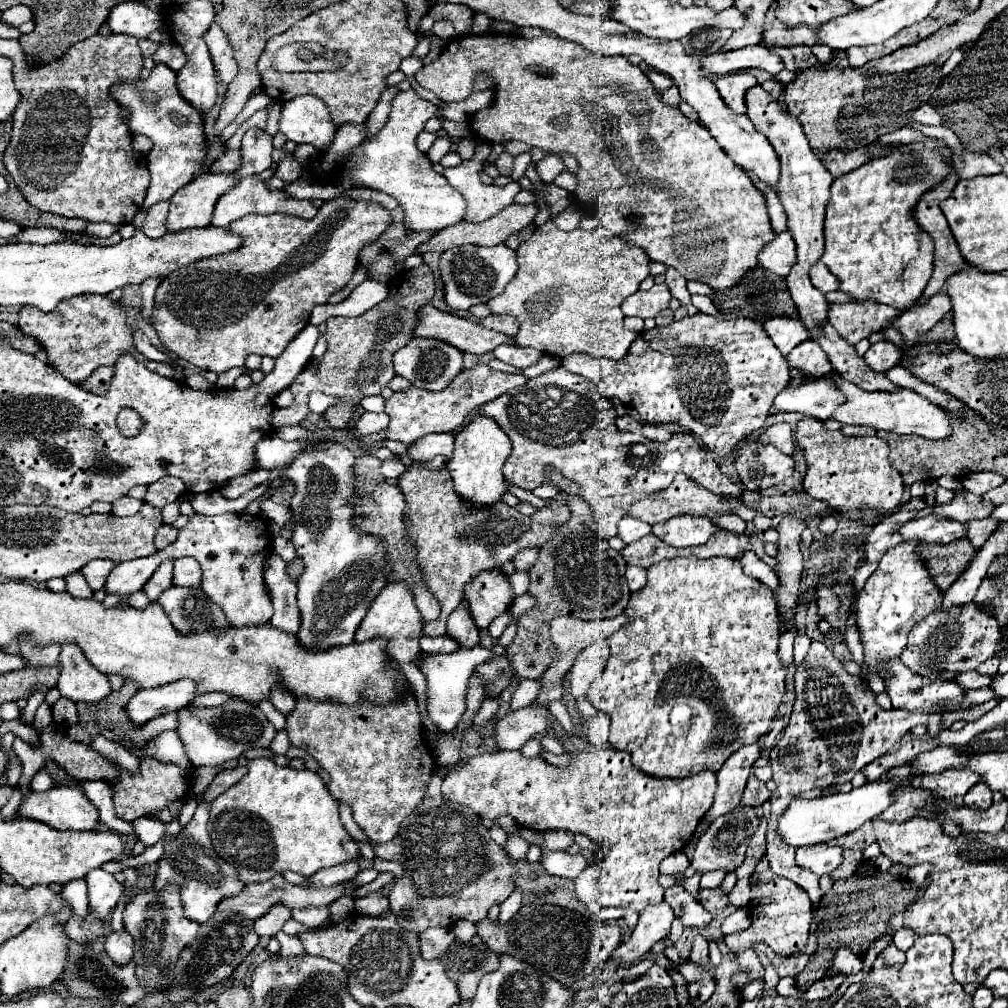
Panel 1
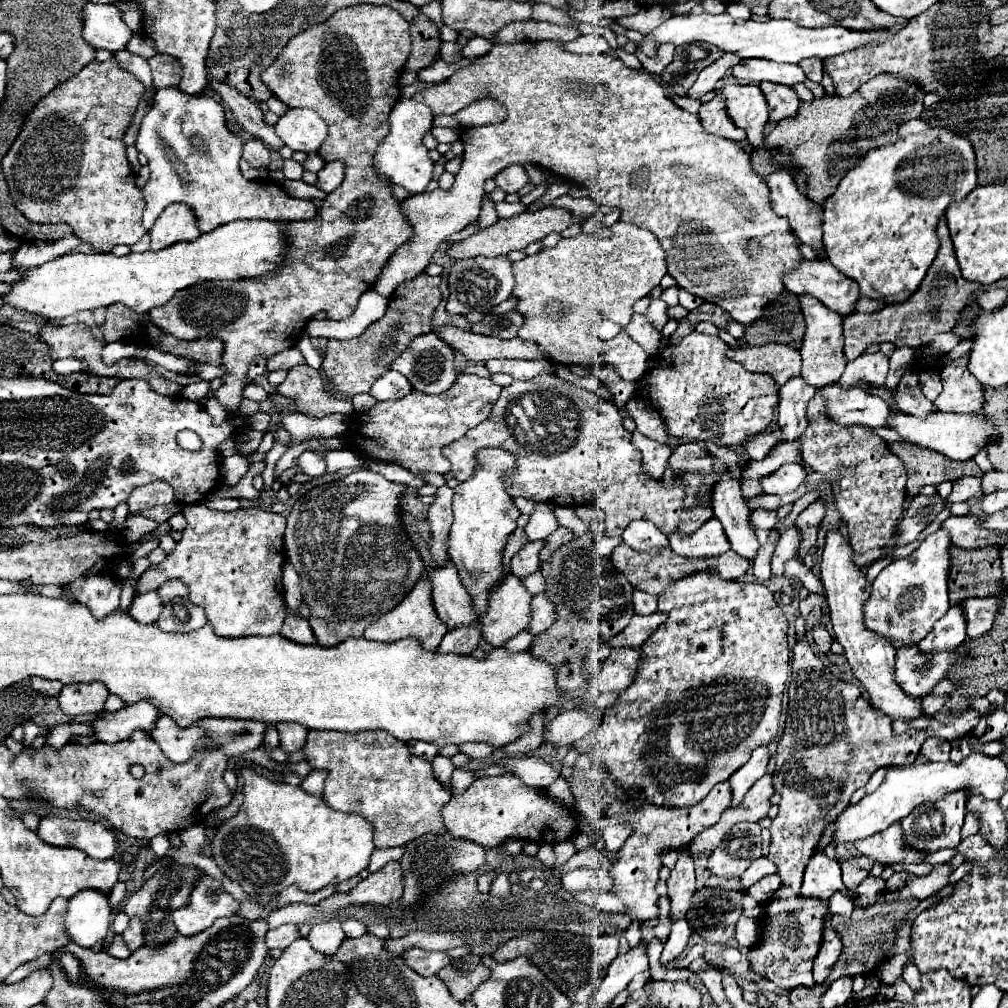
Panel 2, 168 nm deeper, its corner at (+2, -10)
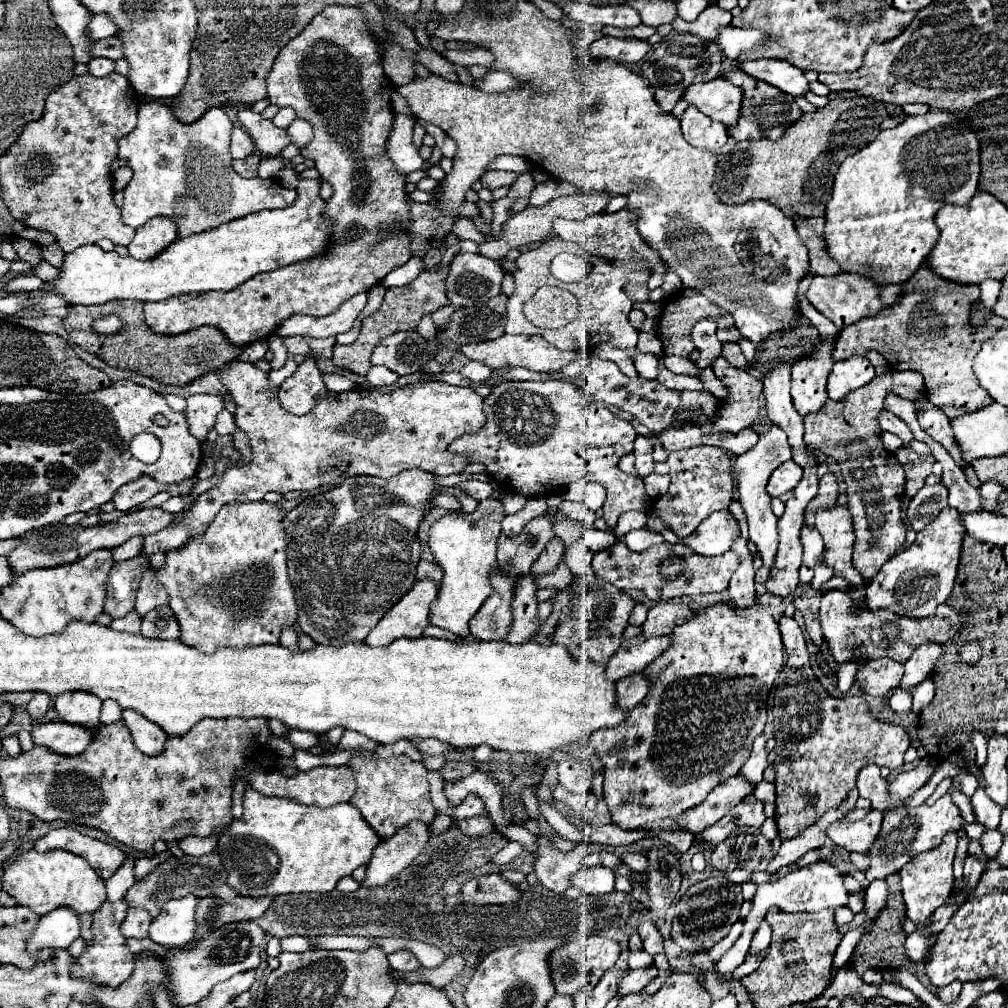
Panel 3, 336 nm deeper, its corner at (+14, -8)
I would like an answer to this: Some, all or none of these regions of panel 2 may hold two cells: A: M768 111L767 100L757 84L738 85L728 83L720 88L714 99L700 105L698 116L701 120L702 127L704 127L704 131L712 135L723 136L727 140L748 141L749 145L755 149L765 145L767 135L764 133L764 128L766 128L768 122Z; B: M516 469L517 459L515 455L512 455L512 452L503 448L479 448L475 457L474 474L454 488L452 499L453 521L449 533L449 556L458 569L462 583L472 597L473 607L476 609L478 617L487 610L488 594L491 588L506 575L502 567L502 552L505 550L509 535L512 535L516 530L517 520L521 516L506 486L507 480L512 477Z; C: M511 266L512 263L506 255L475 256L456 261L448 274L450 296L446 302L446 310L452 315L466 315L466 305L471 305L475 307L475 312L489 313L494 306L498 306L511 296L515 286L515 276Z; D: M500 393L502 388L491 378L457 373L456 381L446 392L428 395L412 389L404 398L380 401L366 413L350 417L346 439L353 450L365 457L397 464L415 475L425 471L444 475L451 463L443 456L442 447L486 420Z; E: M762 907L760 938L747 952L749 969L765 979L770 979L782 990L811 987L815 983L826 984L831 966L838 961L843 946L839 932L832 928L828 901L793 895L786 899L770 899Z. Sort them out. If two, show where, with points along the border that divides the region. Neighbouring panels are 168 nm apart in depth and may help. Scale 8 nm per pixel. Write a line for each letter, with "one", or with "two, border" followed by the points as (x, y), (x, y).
A: two, border (718, 93), (724, 97), (724, 106), (727, 114), (743, 131), (747, 140)
B: one
C: one
D: one
E: two, border (829, 915), (827, 914), (823, 918), (818, 951), (812, 963), (812, 977), (815, 982)

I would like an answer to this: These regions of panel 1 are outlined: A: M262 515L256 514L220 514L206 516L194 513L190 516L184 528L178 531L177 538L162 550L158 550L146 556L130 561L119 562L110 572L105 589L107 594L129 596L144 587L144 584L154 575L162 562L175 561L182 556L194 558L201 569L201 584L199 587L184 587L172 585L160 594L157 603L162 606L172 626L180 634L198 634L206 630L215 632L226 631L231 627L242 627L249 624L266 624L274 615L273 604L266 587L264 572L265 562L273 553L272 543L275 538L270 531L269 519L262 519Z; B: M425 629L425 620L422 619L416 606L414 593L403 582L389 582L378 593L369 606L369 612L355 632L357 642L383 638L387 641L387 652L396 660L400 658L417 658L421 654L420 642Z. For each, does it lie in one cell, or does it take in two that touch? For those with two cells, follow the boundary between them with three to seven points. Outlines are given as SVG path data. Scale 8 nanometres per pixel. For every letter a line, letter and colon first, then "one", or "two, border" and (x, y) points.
A: two, border (199, 587), (221, 609), (230, 627)
B: one

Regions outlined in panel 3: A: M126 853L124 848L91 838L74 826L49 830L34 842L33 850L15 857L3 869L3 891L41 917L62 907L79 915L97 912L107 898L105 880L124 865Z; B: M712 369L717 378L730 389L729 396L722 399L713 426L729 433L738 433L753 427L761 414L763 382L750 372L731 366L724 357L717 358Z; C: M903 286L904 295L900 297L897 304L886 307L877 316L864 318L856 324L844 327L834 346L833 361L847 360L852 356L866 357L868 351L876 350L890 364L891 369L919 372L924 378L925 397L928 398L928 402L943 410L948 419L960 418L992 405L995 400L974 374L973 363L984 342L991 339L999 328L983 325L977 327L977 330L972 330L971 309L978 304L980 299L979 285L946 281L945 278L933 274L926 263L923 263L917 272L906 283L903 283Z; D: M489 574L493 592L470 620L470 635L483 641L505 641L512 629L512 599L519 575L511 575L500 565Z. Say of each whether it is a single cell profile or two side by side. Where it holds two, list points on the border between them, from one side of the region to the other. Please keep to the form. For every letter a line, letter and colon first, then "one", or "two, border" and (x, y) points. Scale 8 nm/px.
A: two, border (33, 849), (43, 852), (49, 849), (61, 848), (80, 855), (104, 881)
B: one
C: one
D: one

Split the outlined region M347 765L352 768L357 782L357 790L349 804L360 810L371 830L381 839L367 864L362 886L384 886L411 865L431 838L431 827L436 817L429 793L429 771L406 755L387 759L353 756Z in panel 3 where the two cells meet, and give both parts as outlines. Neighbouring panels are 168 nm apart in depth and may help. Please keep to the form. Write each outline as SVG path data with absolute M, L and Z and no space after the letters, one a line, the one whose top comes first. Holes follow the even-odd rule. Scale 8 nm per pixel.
M406 755L387 759L353 756L347 765L352 768L357 782L357 790L349 804L360 810L381 841L389 840L398 829L412 821L430 822L436 819L435 805L429 793L429 771L419 761Z
M412 821L389 840L380 841L366 868L363 887L384 886L406 869L431 838L433 821Z

